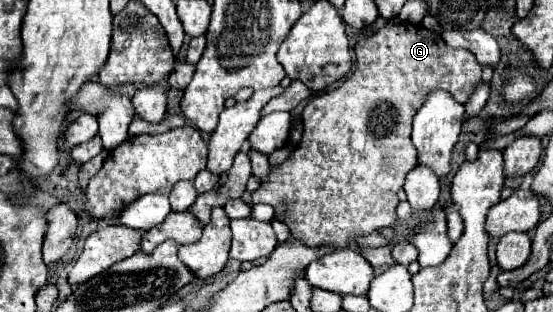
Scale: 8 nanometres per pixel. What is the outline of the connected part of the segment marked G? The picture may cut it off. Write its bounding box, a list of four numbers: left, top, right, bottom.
[251,22,481,248]

